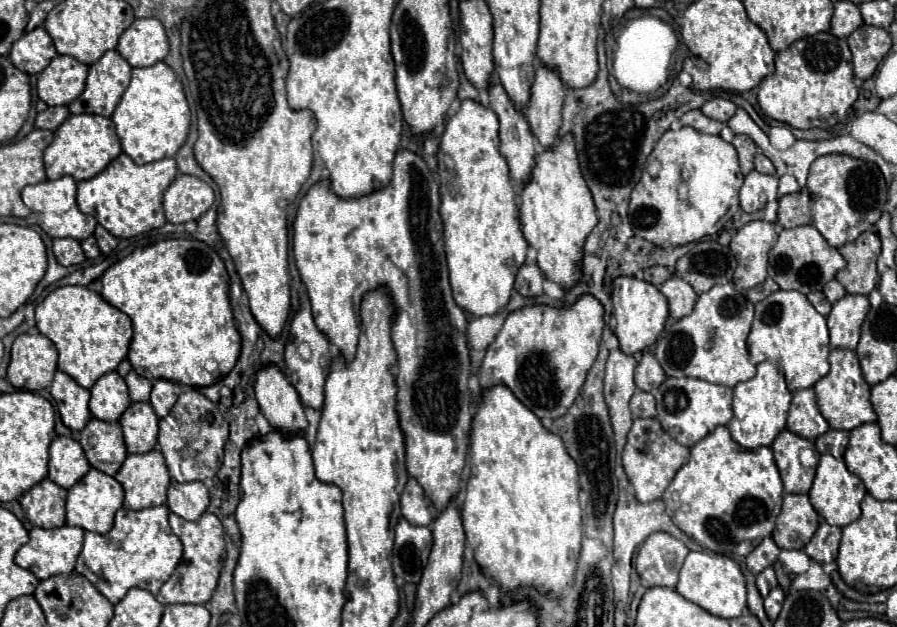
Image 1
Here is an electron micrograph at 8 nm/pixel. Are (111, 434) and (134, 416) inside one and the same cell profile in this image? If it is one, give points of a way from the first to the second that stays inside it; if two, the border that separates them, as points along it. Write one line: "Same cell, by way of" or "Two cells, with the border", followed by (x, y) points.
Two cells, with the border (119, 422), (122, 427), (125, 447), (127, 448), (128, 454)

